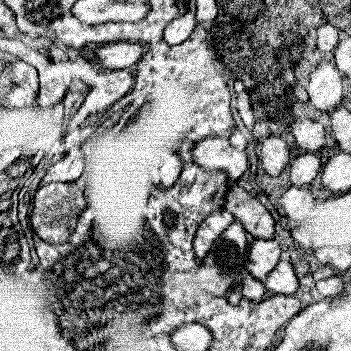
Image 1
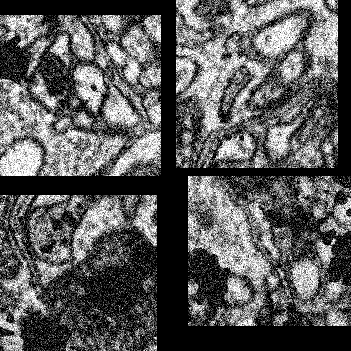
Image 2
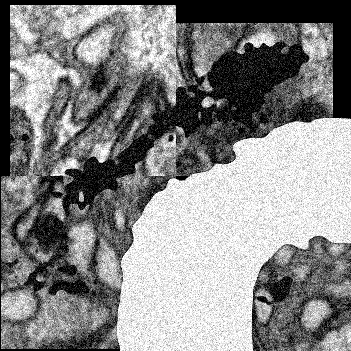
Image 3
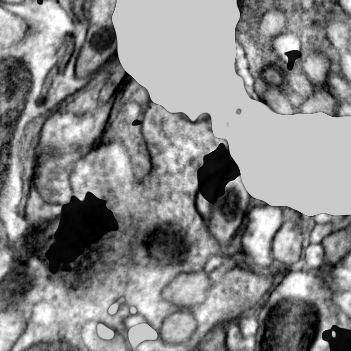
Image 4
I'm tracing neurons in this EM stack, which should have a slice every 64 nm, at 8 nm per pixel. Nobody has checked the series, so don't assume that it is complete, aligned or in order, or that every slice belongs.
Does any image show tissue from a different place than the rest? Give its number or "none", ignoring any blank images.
none

